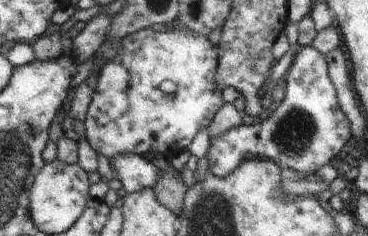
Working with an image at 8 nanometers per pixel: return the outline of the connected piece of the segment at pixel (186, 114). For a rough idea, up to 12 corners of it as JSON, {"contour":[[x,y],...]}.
{"contour":[[122,38],[86,140],[110,160],[185,150],[224,105],[218,47]]}

